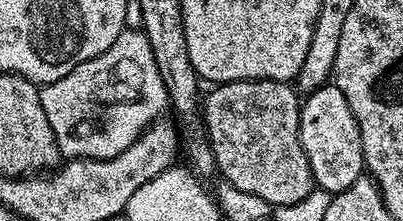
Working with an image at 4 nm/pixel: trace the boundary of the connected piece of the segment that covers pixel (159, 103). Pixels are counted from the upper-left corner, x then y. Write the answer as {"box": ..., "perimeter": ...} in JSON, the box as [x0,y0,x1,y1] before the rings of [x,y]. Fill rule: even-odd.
{"box":[40,27,169,160],"perimeter":[[[125,27],[124,32],[118,34],[118,38],[114,38],[114,42],[105,52],[82,62],[82,66],[74,66],[74,70],[70,70],[70,74],[66,74],[66,78],[58,78],[58,82],[43,85],[40,88],[40,101],[42,102],[42,110],[46,110],[46,119],[54,130],[54,138],[60,147],[61,157],[81,160],[109,160],[122,154],[122,150],[126,150],[126,146],[130,146],[145,130],[161,119],[169,107],[166,86],[162,86],[162,74],[158,74],[158,66],[154,66],[154,50],[150,50],[150,42],[143,30],[137,30],[135,27]]]}

